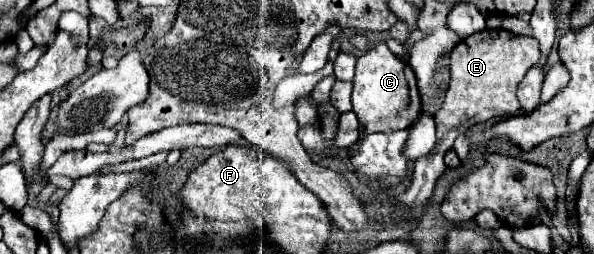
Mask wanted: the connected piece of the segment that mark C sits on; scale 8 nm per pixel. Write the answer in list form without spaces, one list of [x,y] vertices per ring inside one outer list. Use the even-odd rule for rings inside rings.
[[[378,43],[370,47],[364,55],[358,57],[356,75],[354,75],[354,91],[352,91],[352,111],[360,121],[360,137],[370,133],[386,133],[396,129],[408,129],[414,125],[422,113],[422,99],[416,83],[416,75],[412,67],[396,57],[386,43]]]

